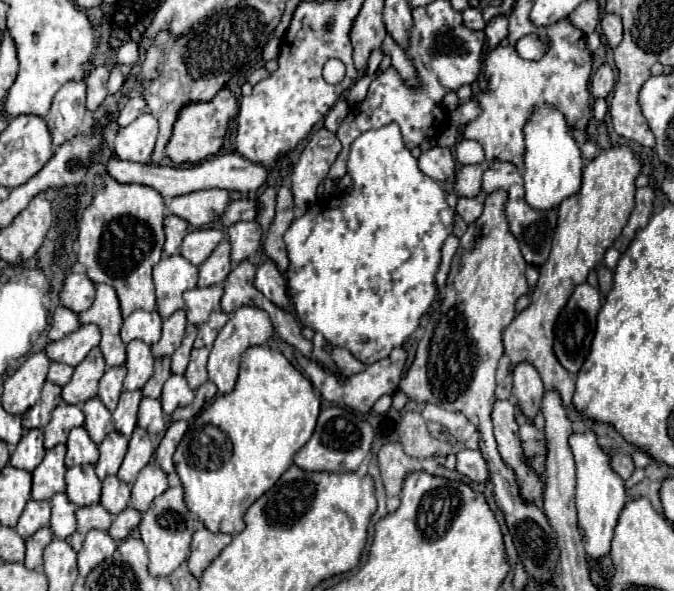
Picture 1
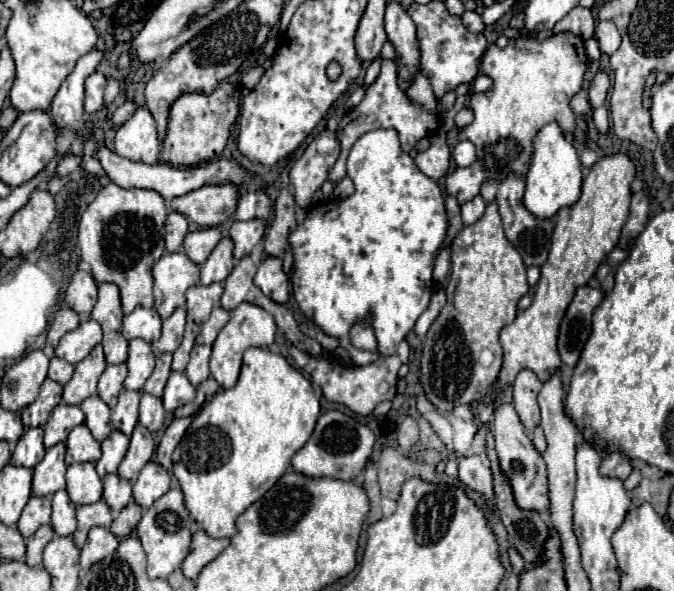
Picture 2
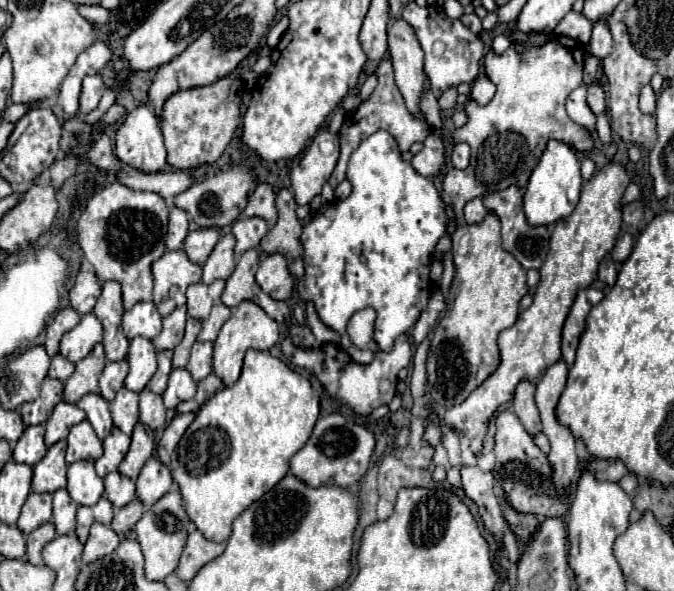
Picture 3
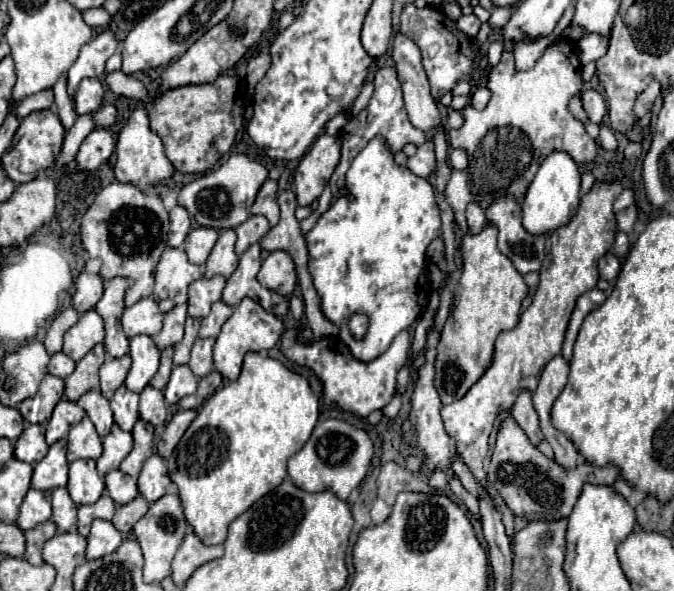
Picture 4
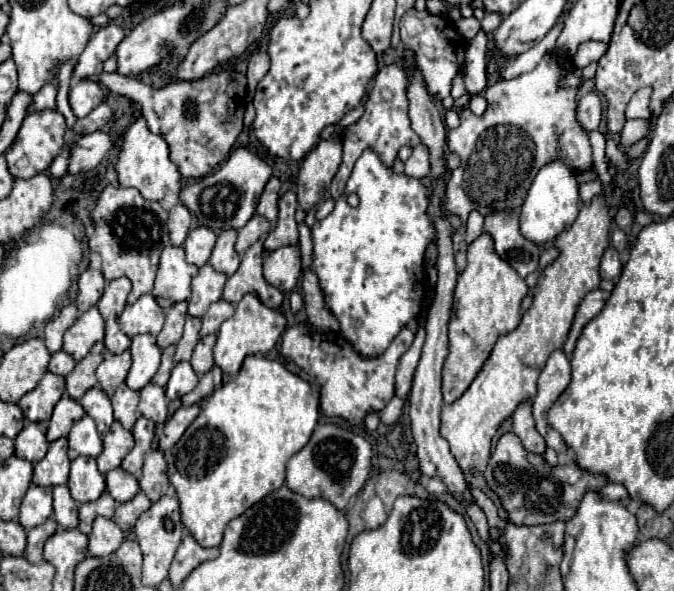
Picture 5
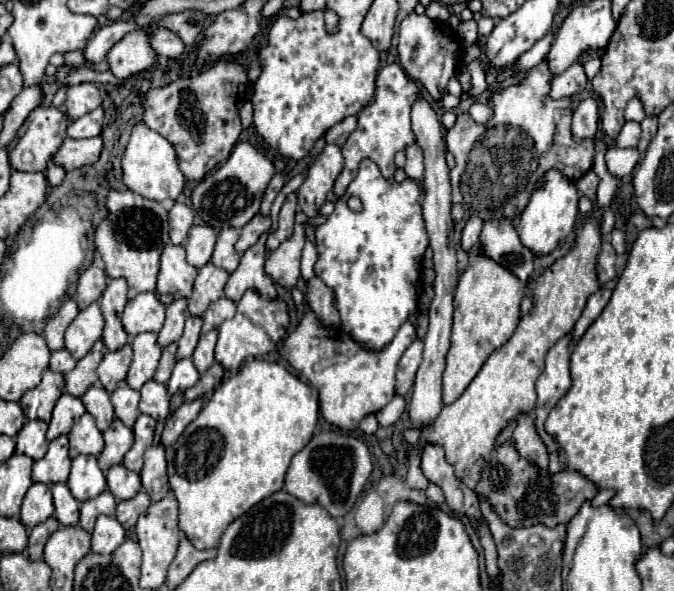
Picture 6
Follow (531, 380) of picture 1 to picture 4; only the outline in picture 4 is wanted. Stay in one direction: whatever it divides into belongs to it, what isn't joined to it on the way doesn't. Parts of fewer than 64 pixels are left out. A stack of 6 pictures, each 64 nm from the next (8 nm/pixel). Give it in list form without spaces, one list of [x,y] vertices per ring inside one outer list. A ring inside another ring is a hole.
[[[522,390],[510,410],[510,414],[514,416],[514,420],[520,424],[520,428],[526,432],[526,436],[530,438],[530,442],[536,446],[544,436],[540,432],[540,424],[538,424],[538,416],[536,410],[532,406],[532,392],[530,390]]]

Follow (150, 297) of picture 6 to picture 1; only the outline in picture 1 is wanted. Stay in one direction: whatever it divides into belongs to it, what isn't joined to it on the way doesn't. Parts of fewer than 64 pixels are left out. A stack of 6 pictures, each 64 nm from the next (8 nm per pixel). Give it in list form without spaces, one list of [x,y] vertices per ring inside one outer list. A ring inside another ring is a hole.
[[[134,310],[128,318],[124,318],[120,336],[122,336],[124,344],[128,344],[132,340],[156,344],[160,340],[160,328],[162,328],[162,320],[160,320],[156,310],[154,312]]]

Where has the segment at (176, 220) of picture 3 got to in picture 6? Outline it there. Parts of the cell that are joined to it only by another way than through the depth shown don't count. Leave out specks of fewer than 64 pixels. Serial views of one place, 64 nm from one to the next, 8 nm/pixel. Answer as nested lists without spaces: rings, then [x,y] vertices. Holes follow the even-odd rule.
[[[176,202],[170,210],[170,240],[172,244],[182,244],[186,240],[186,234],[192,226],[194,210],[188,208],[182,202]]]

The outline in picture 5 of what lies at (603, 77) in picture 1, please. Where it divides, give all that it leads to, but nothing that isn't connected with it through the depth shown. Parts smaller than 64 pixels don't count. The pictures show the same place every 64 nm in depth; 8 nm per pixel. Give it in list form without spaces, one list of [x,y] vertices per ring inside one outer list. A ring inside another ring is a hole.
[[[588,92],[586,96],[580,98],[578,102],[578,122],[580,126],[590,132],[596,130],[602,120],[602,102],[596,92]]]

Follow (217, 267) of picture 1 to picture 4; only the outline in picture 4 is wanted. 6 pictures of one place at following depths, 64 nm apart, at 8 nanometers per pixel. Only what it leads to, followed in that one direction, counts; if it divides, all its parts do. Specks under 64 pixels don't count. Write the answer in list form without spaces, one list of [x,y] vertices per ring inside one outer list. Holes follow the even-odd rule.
[[[226,230],[224,234],[220,234],[216,246],[212,248],[208,262],[204,266],[204,276],[212,278],[212,276],[224,276],[230,278],[232,272],[238,266],[238,256],[234,252],[234,242],[236,242],[236,232],[234,230]]]

